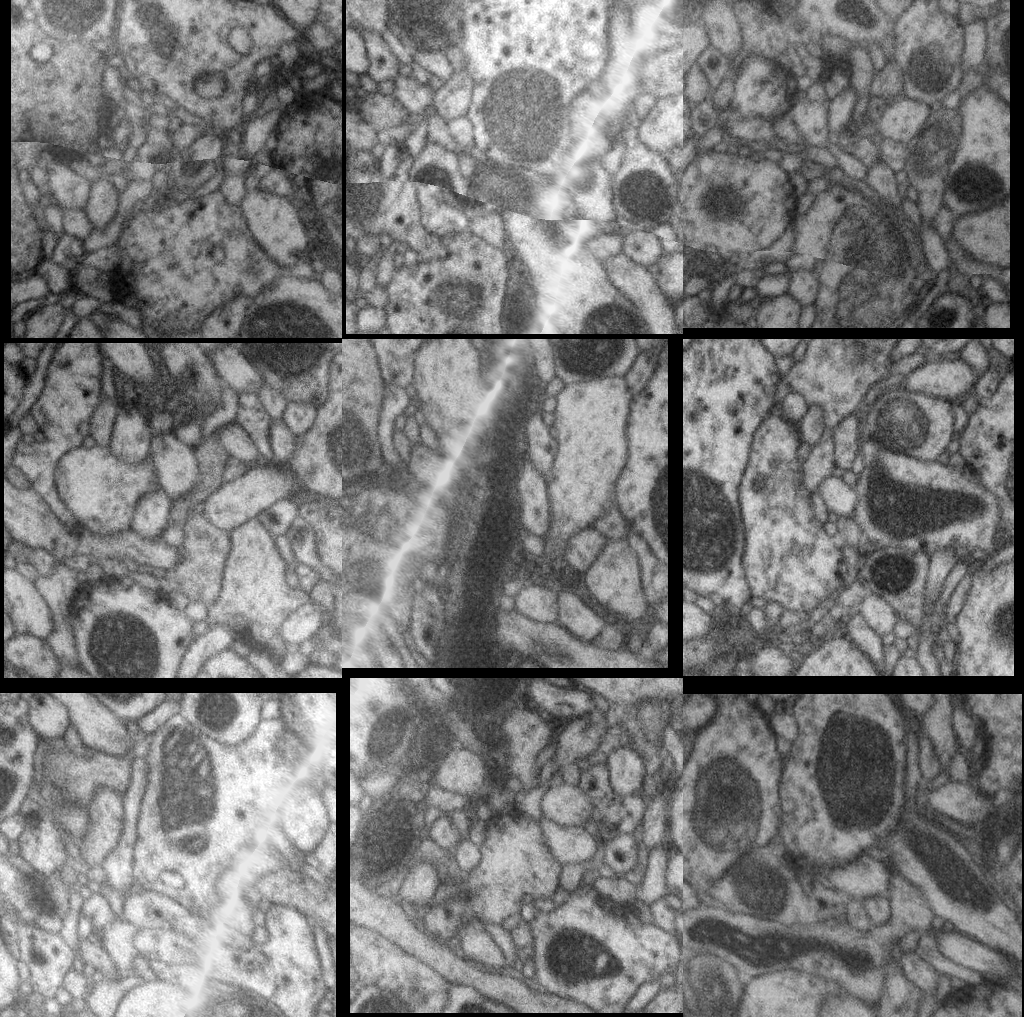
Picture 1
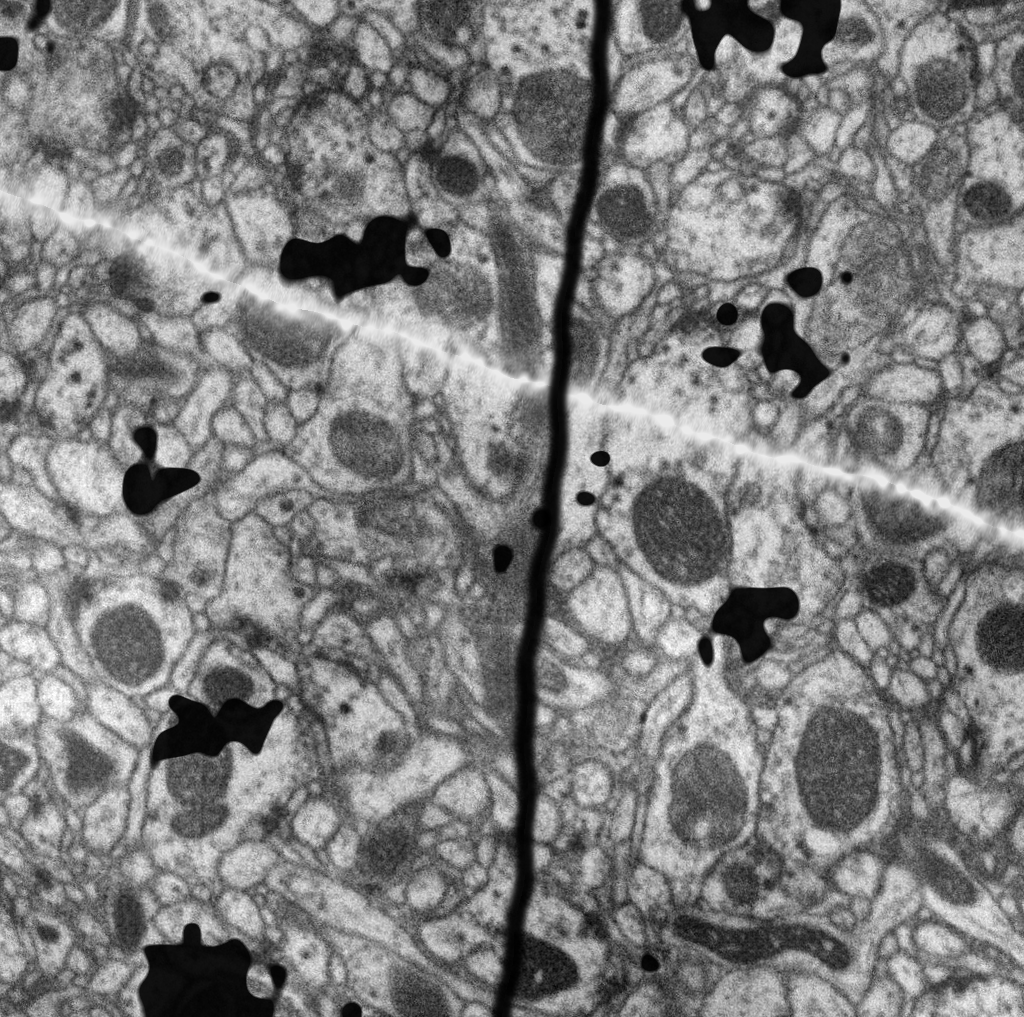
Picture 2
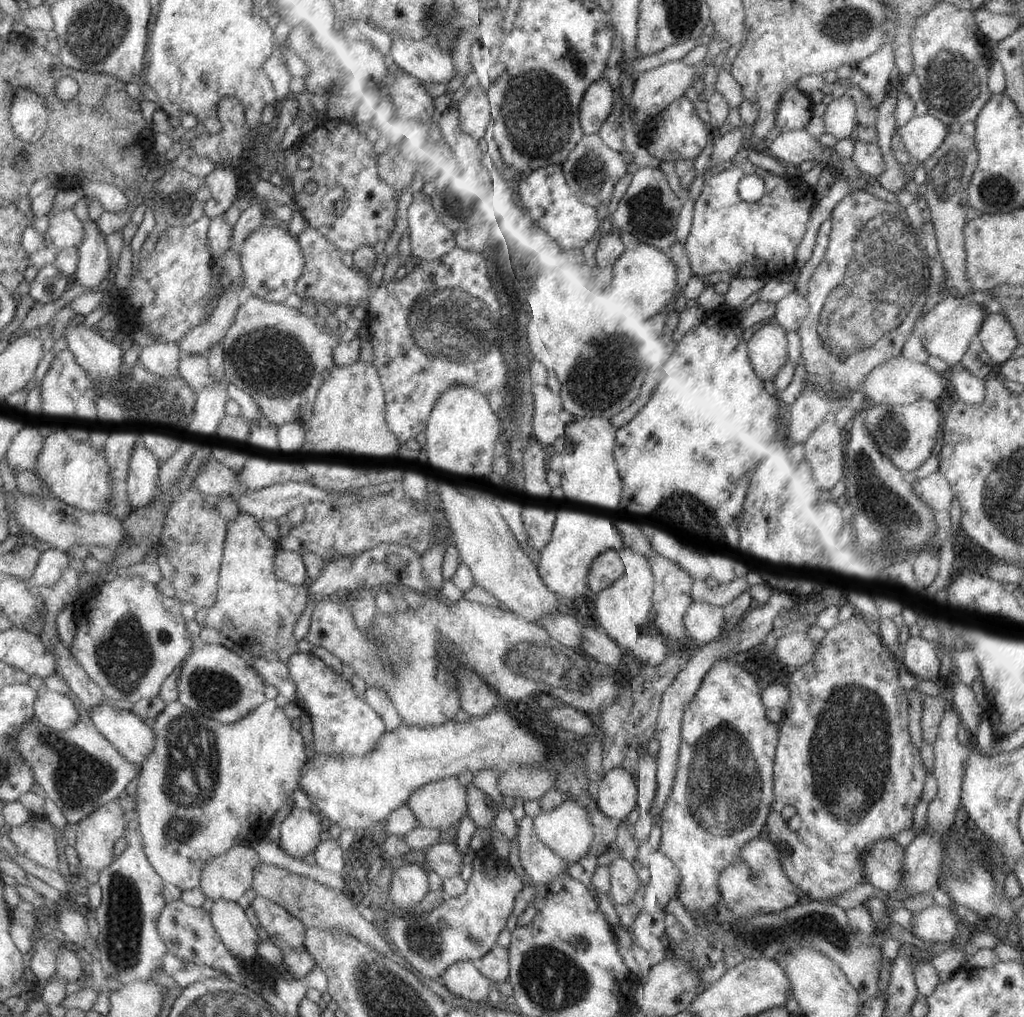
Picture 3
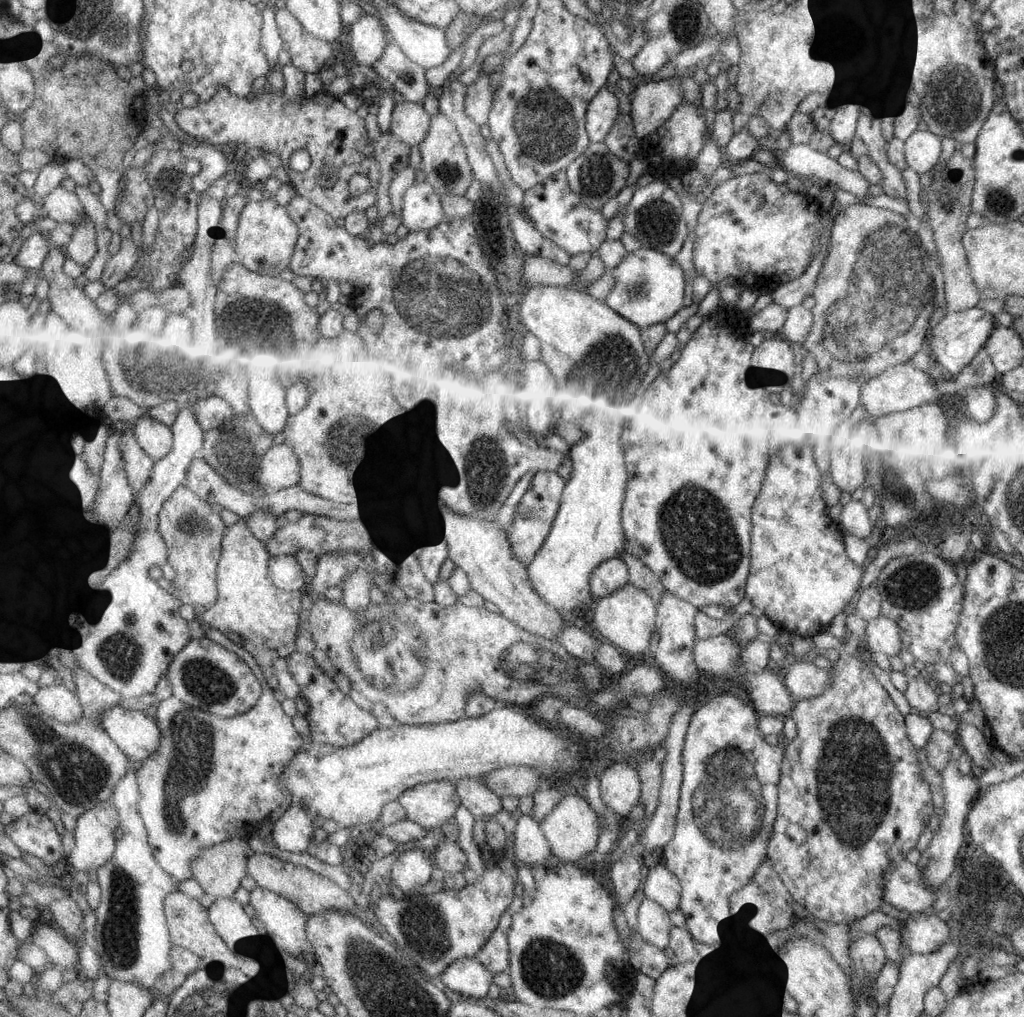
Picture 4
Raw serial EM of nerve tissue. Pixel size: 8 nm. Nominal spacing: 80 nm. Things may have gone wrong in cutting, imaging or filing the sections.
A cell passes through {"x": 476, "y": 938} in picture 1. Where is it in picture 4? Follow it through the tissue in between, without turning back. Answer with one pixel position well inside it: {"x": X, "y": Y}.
{"x": 466, "y": 977}

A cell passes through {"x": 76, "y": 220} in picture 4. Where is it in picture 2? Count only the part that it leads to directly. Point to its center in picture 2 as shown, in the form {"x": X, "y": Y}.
{"x": 51, "y": 187}

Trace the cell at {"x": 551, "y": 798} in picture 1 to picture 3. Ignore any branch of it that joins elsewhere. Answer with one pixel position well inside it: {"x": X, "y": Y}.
{"x": 567, "y": 831}

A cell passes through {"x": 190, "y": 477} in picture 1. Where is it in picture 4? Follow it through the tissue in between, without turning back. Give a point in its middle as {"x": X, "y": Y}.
{"x": 157, "y": 439}

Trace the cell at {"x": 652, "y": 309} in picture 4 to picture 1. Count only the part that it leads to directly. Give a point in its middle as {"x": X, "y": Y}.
{"x": 679, "y": 273}

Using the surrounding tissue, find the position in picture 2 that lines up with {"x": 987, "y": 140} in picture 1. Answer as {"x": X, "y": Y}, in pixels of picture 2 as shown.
{"x": 998, "y": 158}

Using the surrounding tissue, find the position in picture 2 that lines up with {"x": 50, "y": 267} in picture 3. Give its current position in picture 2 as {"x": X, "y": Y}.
{"x": 60, "y": 234}

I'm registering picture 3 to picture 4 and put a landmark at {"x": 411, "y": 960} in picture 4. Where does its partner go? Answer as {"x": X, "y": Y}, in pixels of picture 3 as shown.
{"x": 412, "y": 970}

